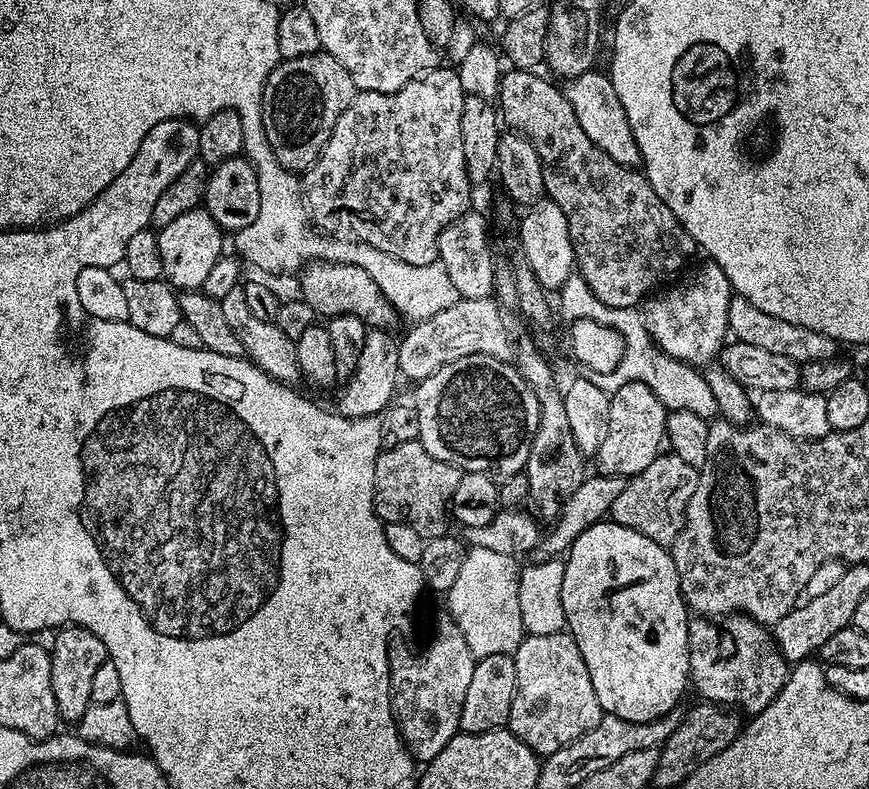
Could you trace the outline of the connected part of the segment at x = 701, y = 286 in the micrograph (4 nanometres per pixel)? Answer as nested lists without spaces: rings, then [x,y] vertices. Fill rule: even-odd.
[[[705,259],[703,263],[697,268],[689,267],[672,282],[677,284],[669,283],[663,290],[657,291],[642,308],[644,325],[654,343],[667,356],[693,366],[708,364],[715,356],[717,359],[721,355],[726,344],[724,336],[729,335],[728,311],[734,295],[726,274],[722,274],[722,266],[710,259]]]

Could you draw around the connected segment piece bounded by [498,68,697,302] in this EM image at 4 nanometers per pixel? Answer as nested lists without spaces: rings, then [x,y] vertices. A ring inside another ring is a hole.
[[[523,68],[505,71],[500,78],[499,115],[511,131],[526,137],[534,150],[538,150],[544,191],[547,199],[557,203],[566,216],[570,242],[573,243],[575,271],[586,282],[586,286],[590,286],[592,293],[605,302],[643,301],[649,293],[659,289],[689,263],[687,260],[691,258],[692,252],[697,251],[697,246],[688,231],[680,225],[678,218],[670,214],[666,202],[654,194],[654,186],[650,186],[643,171],[614,162],[610,154],[594,146],[590,138],[586,138],[586,130],[578,126],[578,114],[574,114],[574,106],[570,106],[567,95],[561,89],[559,92],[547,75],[544,77],[540,74],[539,71]]]

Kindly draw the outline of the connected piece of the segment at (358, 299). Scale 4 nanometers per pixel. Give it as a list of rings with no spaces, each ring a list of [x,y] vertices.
[[[330,260],[309,262],[304,265],[299,273],[300,292],[299,295],[311,306],[320,318],[331,318],[342,314],[354,314],[356,318],[362,318],[372,330],[395,329],[398,309],[391,300],[378,290],[378,284],[362,266],[353,264],[337,264]]]

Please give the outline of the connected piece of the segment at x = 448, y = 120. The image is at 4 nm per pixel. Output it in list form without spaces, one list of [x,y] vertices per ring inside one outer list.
[[[437,66],[411,80],[406,86],[402,86],[396,92],[361,92],[357,91],[356,97],[342,110],[338,122],[334,122],[334,130],[326,142],[326,146],[320,151],[320,156],[308,167],[308,171],[302,176],[302,191],[304,203],[308,210],[311,223],[321,233],[332,234],[336,228],[336,212],[348,219],[348,224],[353,228],[355,239],[361,244],[369,244],[386,254],[394,254],[394,258],[402,258],[402,262],[410,262],[410,266],[426,266],[437,263],[438,238],[450,222],[454,222],[462,213],[469,211],[474,185],[468,181],[466,170],[466,154],[462,150],[462,106],[465,93],[459,81],[459,74],[455,67],[443,68]]]

